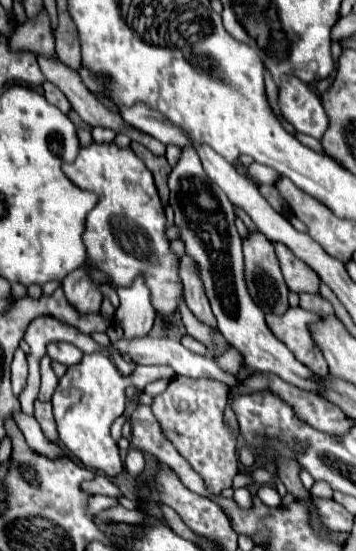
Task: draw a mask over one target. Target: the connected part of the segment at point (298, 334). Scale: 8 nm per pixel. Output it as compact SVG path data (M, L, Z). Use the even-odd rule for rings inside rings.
M289 308L283 316L267 314L267 326L271 332L295 352L297 360L303 360L315 374L327 376L329 368L323 358L319 346L313 344L313 336L309 332L309 324L319 322L321 318L315 312L307 312L303 308Z

